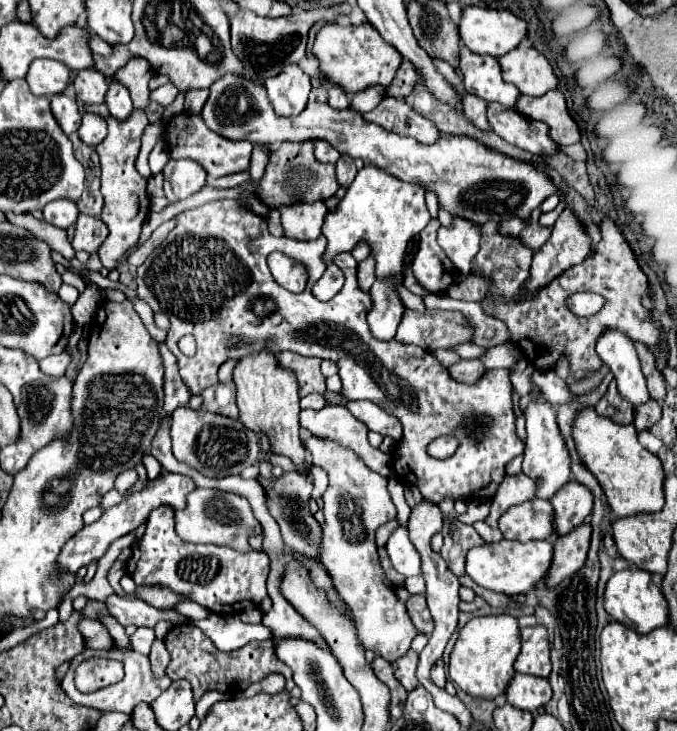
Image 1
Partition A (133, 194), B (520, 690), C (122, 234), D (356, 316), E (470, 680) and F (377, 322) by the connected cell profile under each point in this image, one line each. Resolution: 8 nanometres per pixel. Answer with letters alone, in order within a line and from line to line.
A C
B
D
E
F

